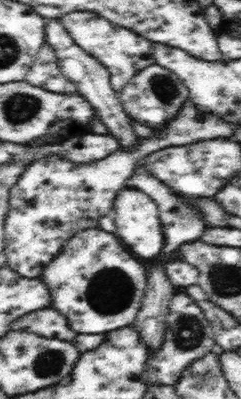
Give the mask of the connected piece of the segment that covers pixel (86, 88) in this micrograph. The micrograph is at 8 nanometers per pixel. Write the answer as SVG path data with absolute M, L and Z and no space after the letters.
M59 18L46 20L45 40L48 46L53 47L63 76L77 85L77 91L81 93L81 96L95 108L96 112L99 112L101 120L107 124L107 128L111 130L111 134L119 140L119 146L121 146L123 150L129 150L131 146L135 146L139 138L137 138L137 134L133 132L131 120L129 120L129 116L127 116L125 110L123 110L123 106L118 98L118 93L112 88L110 73L105 68L105 65L101 64L99 60L89 53L86 53L71 36L69 36L69 33L62 27L62 22Z

